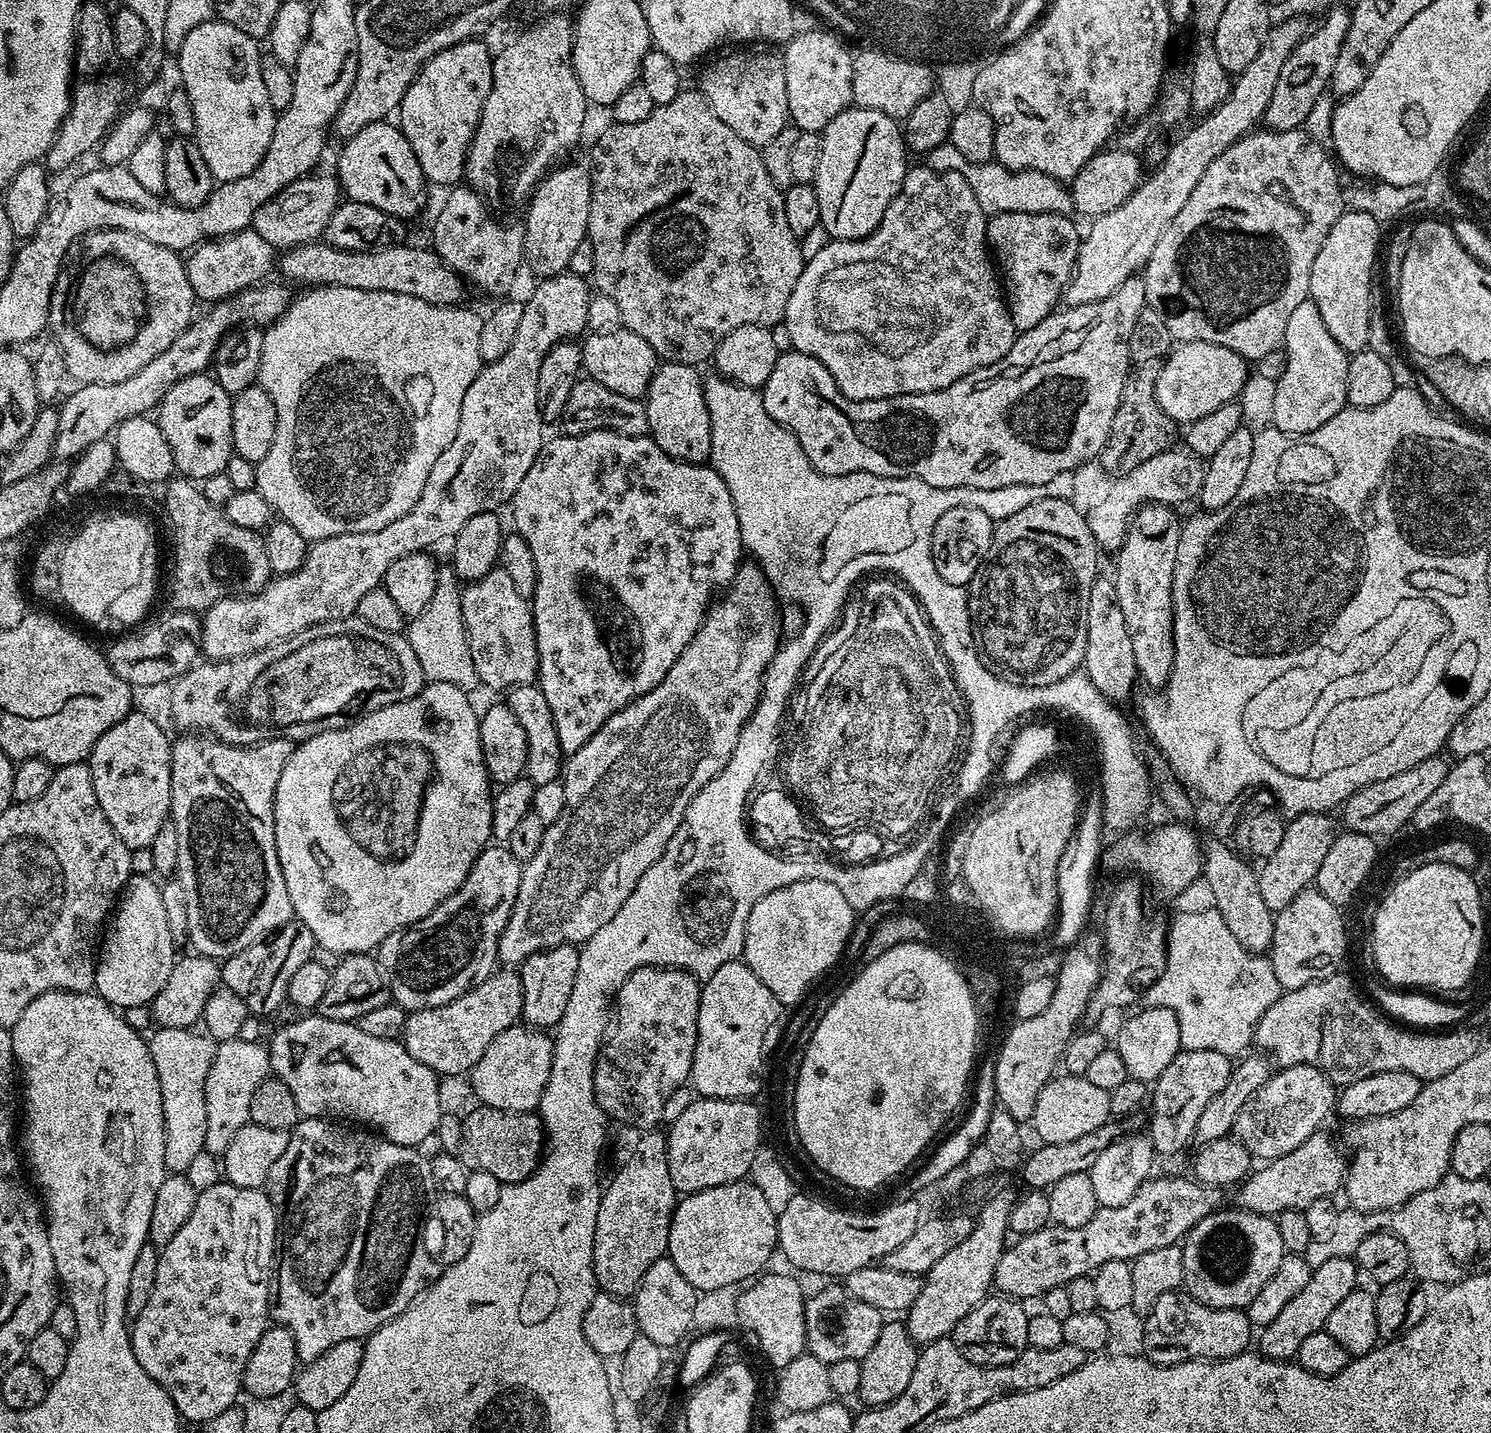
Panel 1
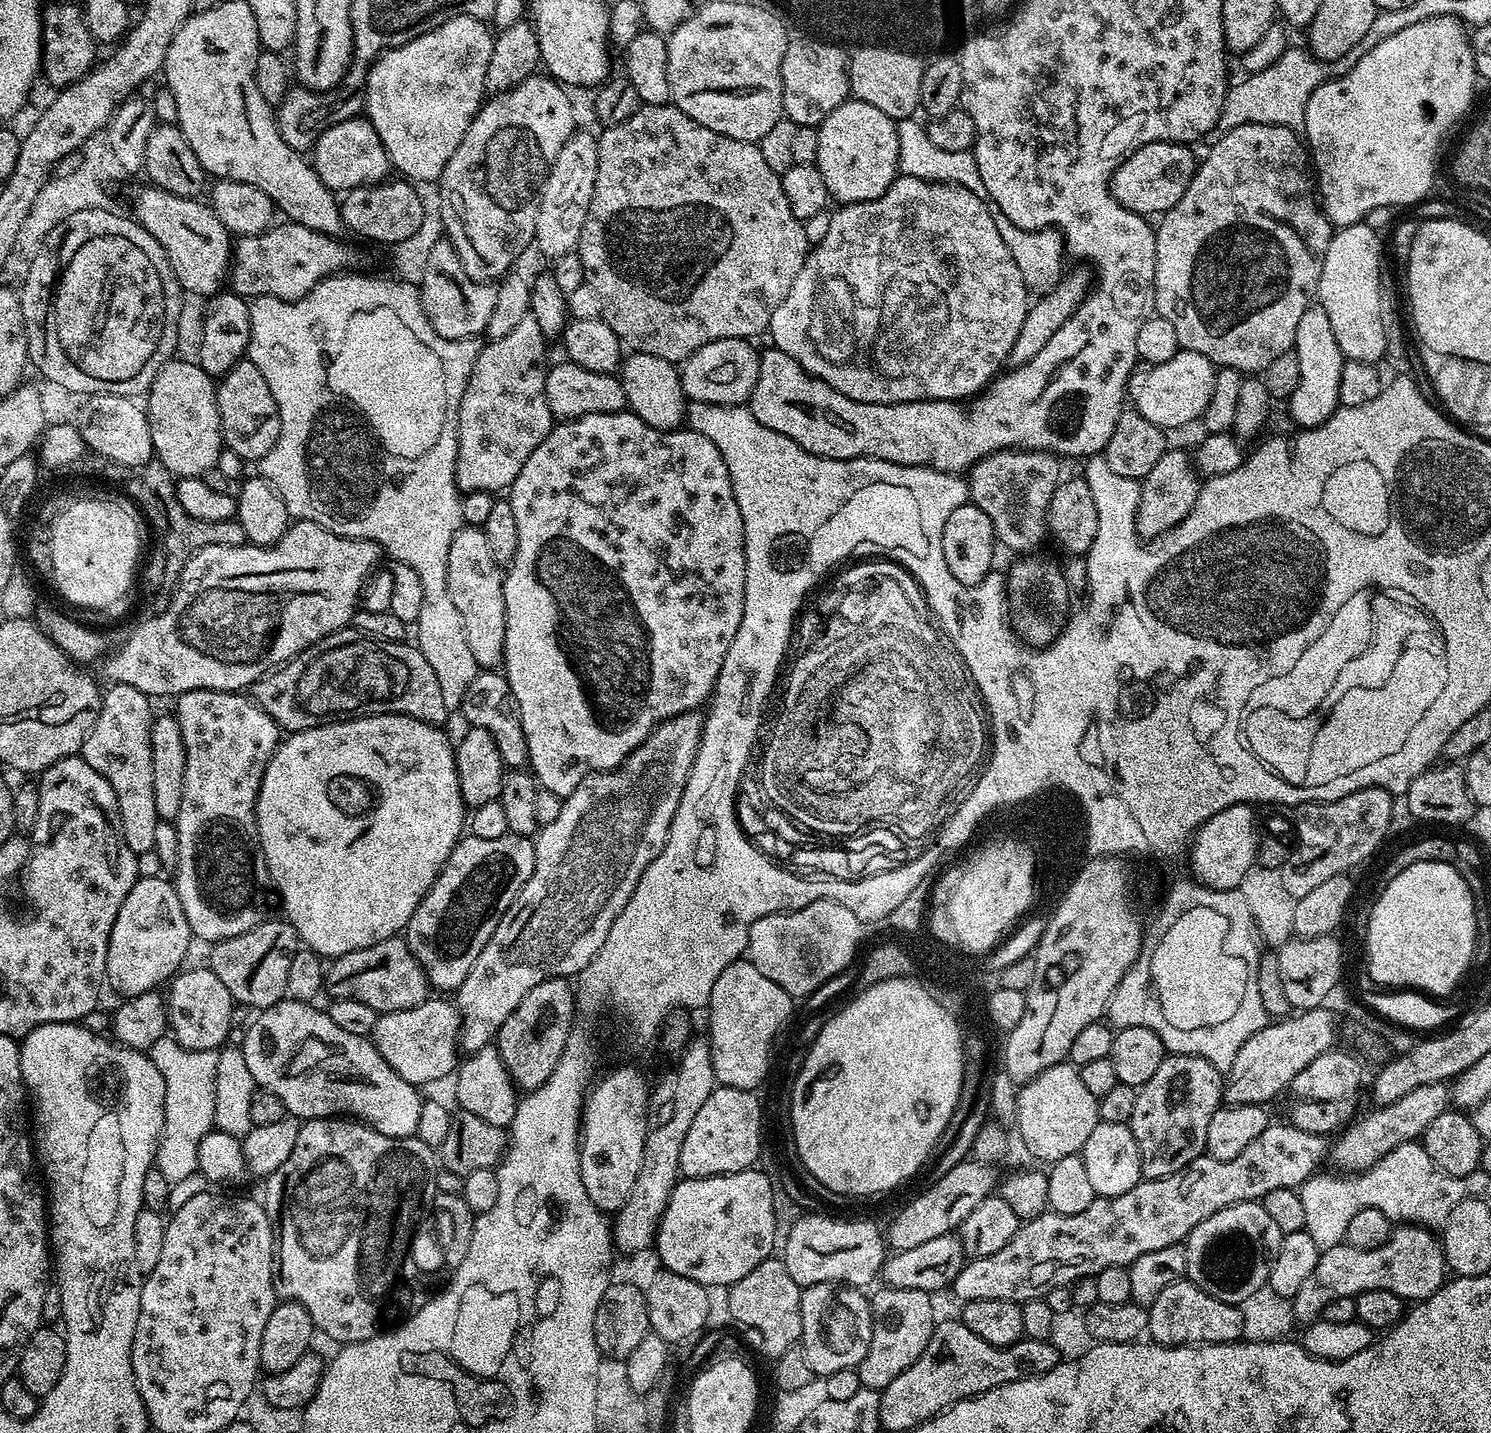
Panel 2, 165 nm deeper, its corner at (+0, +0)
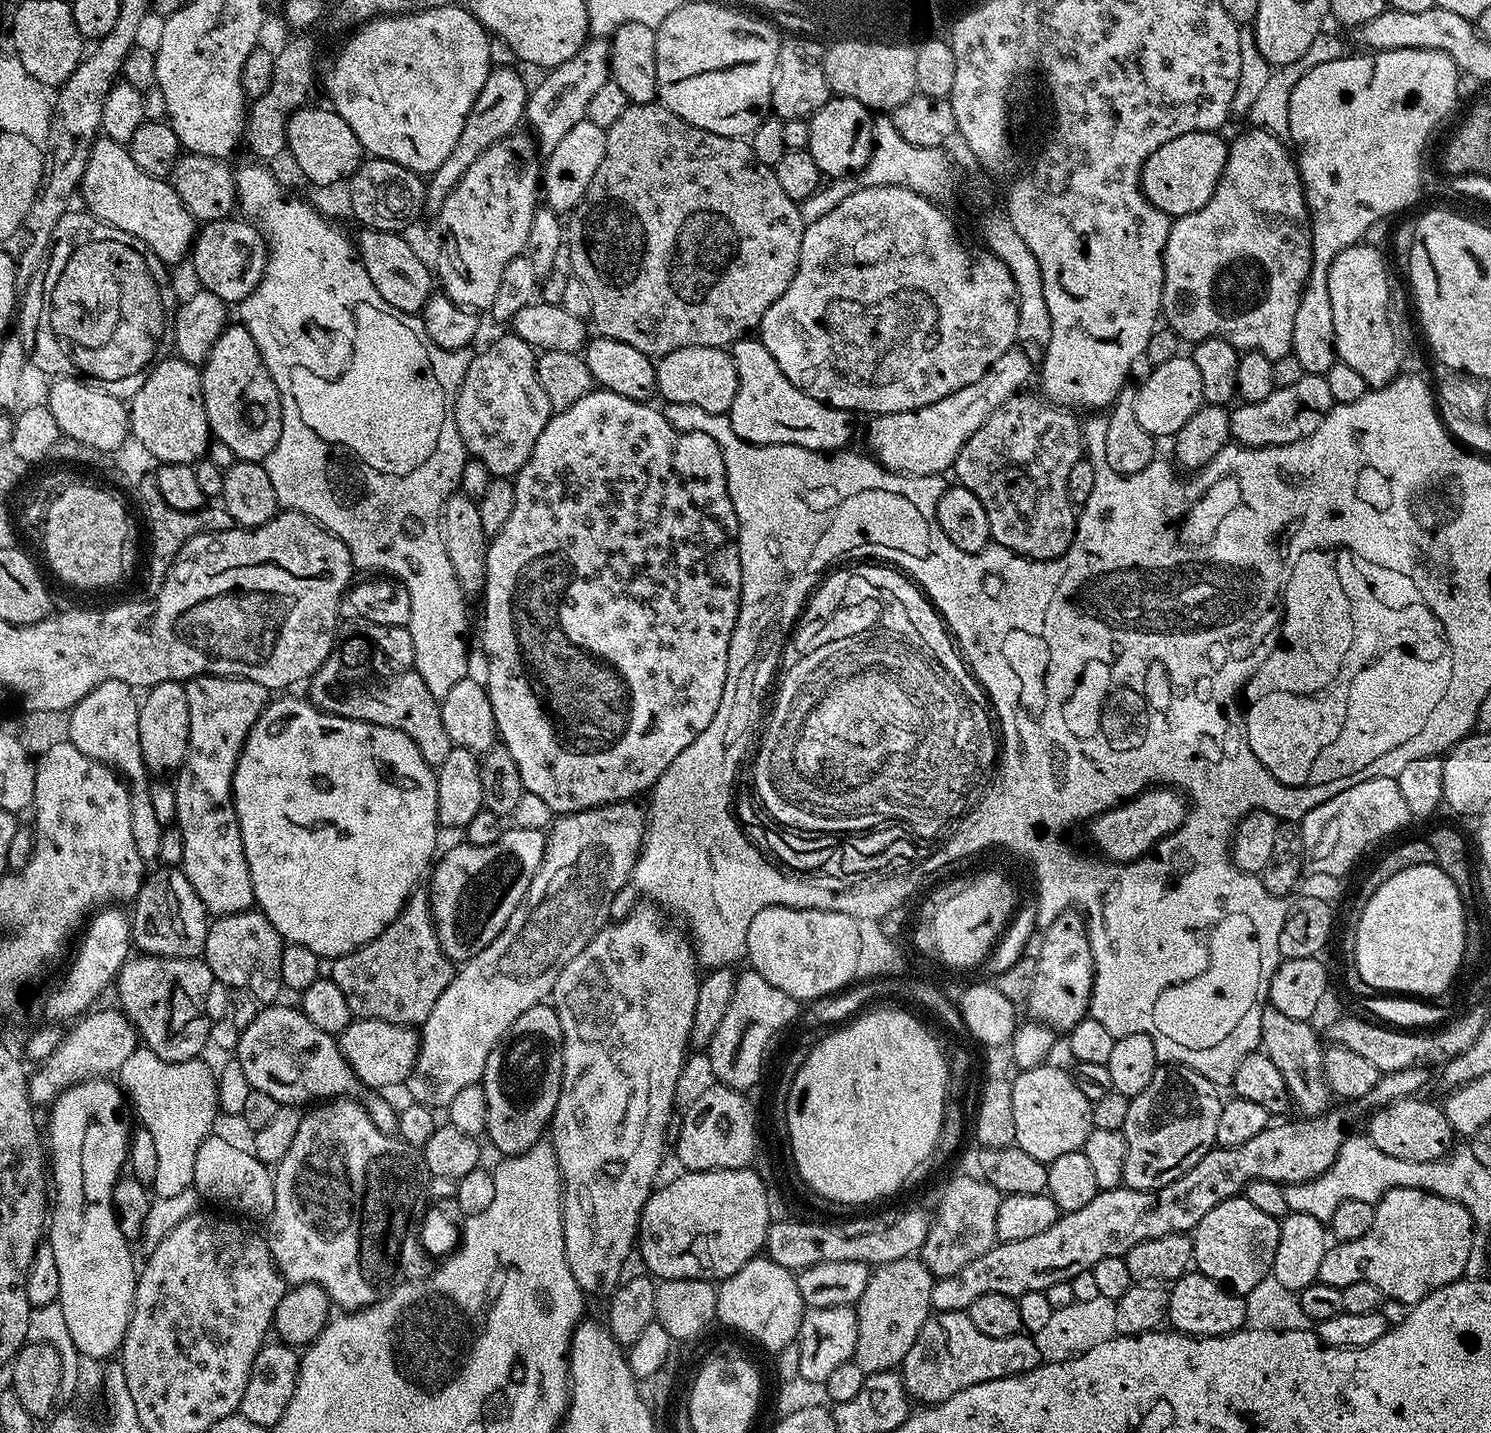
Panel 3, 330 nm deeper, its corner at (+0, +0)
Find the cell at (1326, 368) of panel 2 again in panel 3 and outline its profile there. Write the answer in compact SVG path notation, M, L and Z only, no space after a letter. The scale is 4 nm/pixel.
M1399 48L1398 50L1386 50L1376 52L1373 60L1368 56L1355 56L1349 54L1338 58L1334 62L1322 62L1322 66L1314 66L1296 86L1289 96L1289 137L1294 145L1294 156L1300 169L1300 180L1304 184L1304 200L1308 204L1308 218L1312 225L1312 265L1308 282L1304 291L1300 293L1298 302L1298 314L1294 314L1294 338L1292 339L1291 355L1302 362L1305 373L1323 374L1330 370L1330 366L1337 363L1336 343L1334 342L1334 314L1330 311L1330 290L1328 289L1328 271L1334 262L1334 258L1342 250L1346 250L1352 244L1359 244L1364 239L1366 230L1374 222L1385 218L1392 218L1395 212L1408 208L1420 196L1420 155L1424 152L1424 143L1428 135L1436 128L1436 123L1451 110L1456 104L1456 87L1460 84L1462 73L1457 68L1450 54L1438 50L1422 50L1421 48Z

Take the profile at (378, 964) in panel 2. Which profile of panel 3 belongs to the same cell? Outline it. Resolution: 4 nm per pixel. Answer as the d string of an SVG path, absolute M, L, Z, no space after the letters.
M417 890L409 896L403 910L394 918L394 922L390 922L390 926L386 926L386 930L382 930L382 934L378 934L378 938L374 938L369 944L363 944L350 954L335 957L331 964L330 979L338 986L338 990L342 990L346 1006L350 1006L353 1017L409 1026L423 1025L430 1010L434 1010L434 1002L438 1002L442 990L450 986L454 975L454 961L444 953L438 942L428 893L424 890Z

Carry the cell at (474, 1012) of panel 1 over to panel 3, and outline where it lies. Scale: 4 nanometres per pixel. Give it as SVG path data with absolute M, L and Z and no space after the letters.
M356 1018L340 1033L338 1043L349 1066L363 1085L392 1088L395 1084L403 1085L412 1073L420 1049L420 1033L407 1024Z

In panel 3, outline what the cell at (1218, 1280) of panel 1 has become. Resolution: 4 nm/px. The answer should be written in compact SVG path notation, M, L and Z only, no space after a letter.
M1243 1194L1226 1202L1218 1202L1218 1206L1214 1206L1214 1210L1210 1210L1210 1214L1206 1214L1206 1218L1202 1218L1202 1222L1198 1222L1198 1226L1194 1229L1192 1259L1195 1271L1201 1272L1206 1278L1214 1278L1237 1294L1248 1293L1258 1285L1258 1282L1262 1282L1270 1275L1274 1254L1278 1250L1279 1237L1280 1220L1262 1213Z

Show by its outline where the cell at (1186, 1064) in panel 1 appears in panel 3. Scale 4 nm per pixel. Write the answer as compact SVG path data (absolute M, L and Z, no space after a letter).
M1165 1063L1154 1070L1154 1078L1150 1078L1150 1086L1142 1090L1142 1094L1131 1097L1126 1110L1126 1122L1122 1129L1126 1138L1126 1166L1124 1167L1123 1187L1134 1190L1150 1190L1166 1186L1190 1166L1200 1161L1211 1148L1217 1147L1218 1114L1222 1114L1224 1100L1220 1096L1221 1089L1210 1078L1206 1078L1196 1068L1187 1068L1185 1064Z

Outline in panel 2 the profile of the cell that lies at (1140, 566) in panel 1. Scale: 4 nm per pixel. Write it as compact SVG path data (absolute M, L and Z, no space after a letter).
M1176 446L1169 447L1167 452L1158 458L1154 470L1146 474L1146 478L1139 485L1140 501L1137 506L1136 532L1143 541L1156 540L1164 532L1169 532L1178 522L1190 514L1194 502L1200 493L1201 481L1194 467L1194 460L1182 449Z

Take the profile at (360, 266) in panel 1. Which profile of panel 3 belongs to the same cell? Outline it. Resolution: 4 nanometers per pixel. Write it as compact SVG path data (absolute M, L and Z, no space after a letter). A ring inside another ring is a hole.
M247 219L209 220L196 233L190 253L192 268L200 279L199 287L218 294L225 304L239 305L260 284L268 265L268 241L255 223ZM247 222L249 224L247 224Z

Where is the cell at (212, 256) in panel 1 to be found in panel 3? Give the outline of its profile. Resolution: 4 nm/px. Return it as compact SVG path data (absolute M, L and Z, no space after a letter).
M100 138L92 145L82 181L82 196L83 192L84 200L88 203L87 211L91 215L146 242L146 246L150 246L150 250L154 250L165 265L173 266L191 253L198 221L190 214L182 198L178 198L171 183L159 176L146 174L146 170L142 170L134 158L130 158L123 143Z

